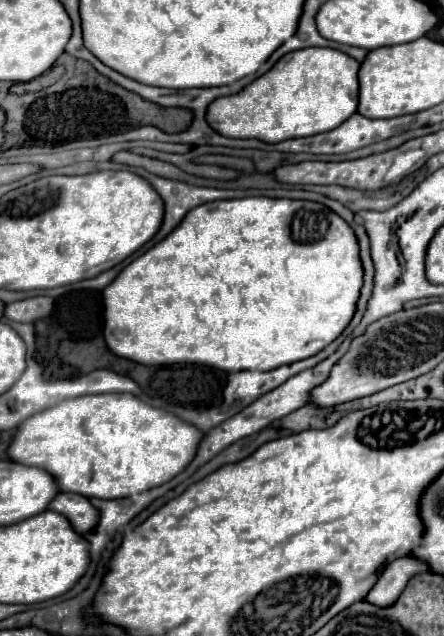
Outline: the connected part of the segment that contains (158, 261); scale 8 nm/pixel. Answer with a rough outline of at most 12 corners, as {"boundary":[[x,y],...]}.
{"boundary":[[204,203],[102,291],[142,365],[270,371],[356,313],[322,203]]}

